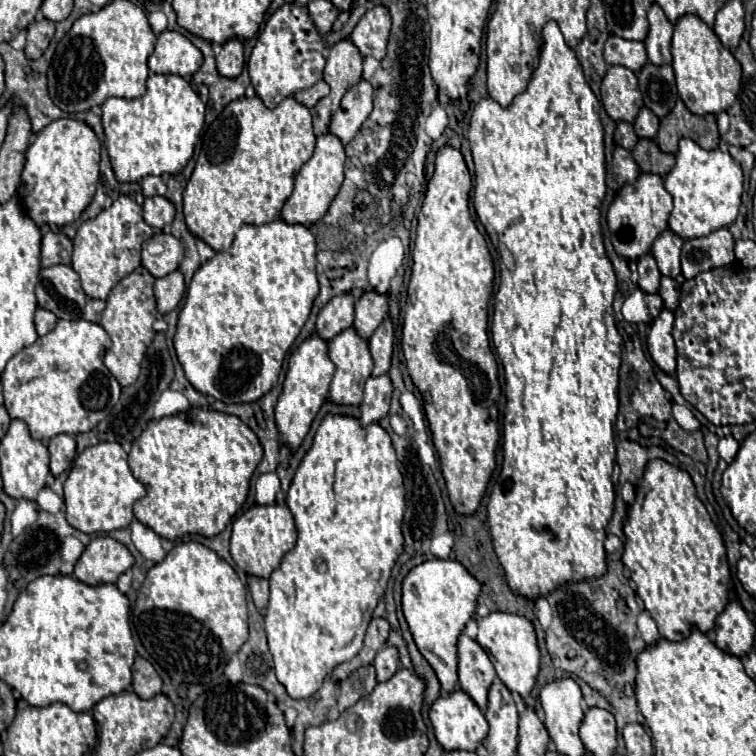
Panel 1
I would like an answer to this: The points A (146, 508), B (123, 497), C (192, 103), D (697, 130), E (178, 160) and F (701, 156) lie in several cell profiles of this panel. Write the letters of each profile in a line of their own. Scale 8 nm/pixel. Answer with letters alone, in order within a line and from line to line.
A
B
C E
D
F

